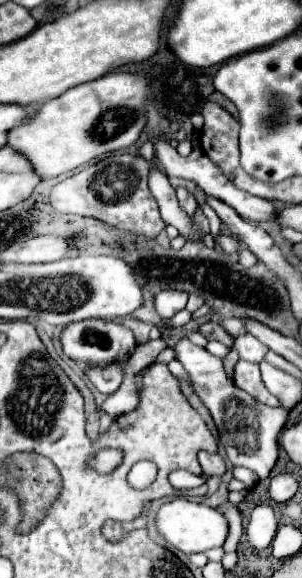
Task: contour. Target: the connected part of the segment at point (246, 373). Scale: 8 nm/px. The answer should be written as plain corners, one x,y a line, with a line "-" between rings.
239,360
235,364
235,370
233,370
233,382
249,392
255,400
259,400
261,404
267,404
267,406
281,406
279,400
275,400
273,394
269,394
269,390
265,388
263,380
261,380
261,372
259,372
259,364
253,364
253,362
245,362
245,360

